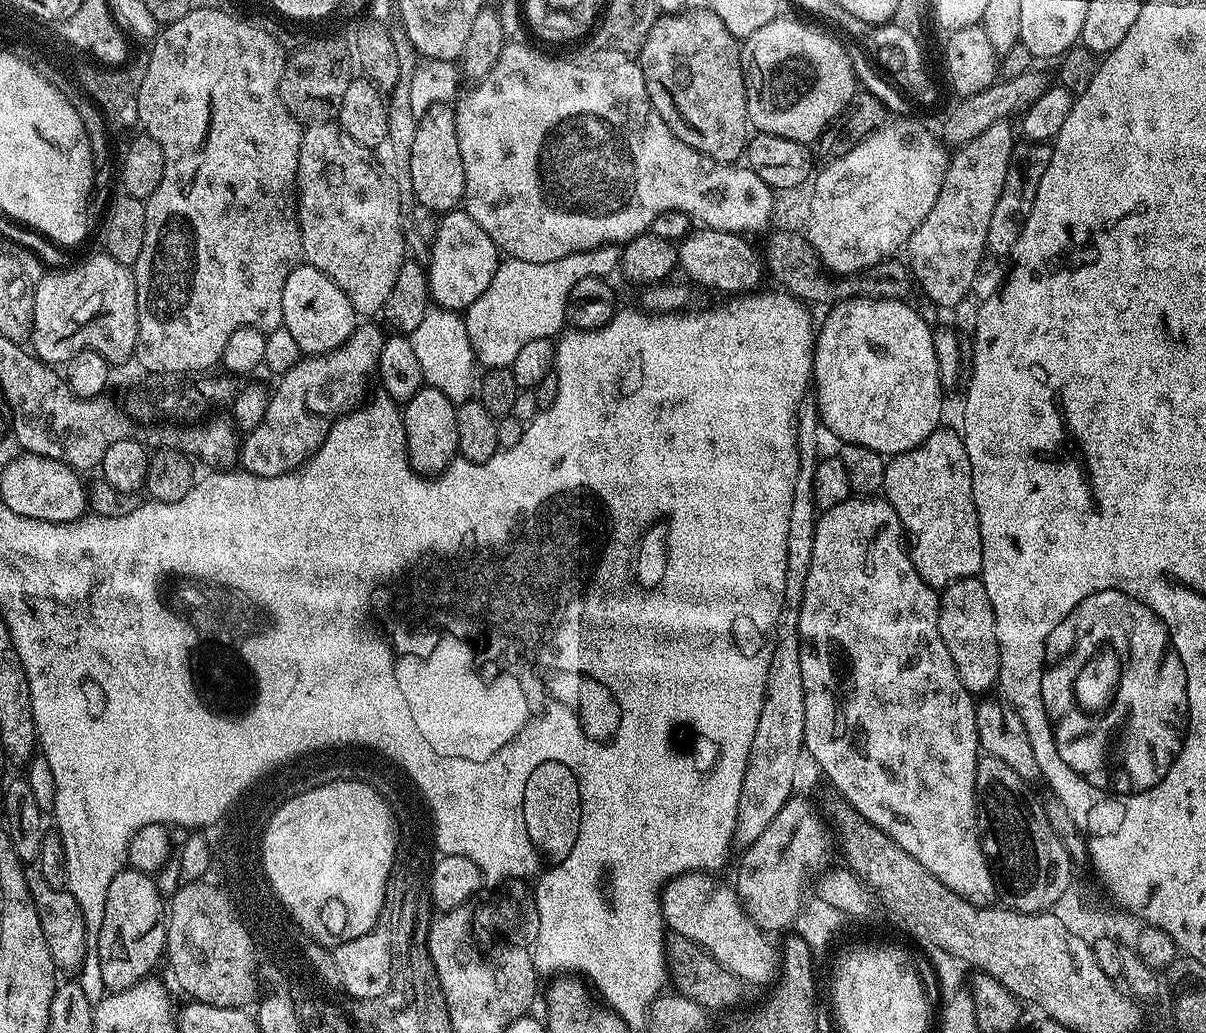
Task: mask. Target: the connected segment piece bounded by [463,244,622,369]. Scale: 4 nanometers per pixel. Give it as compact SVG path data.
M603 244L578 254L566 254L566 258L554 262L501 259L494 278L490 278L490 286L478 294L463 317L475 359L485 369L507 368L522 346L538 342L538 338L559 337L566 324L568 299L575 284L591 276L611 277L611 272L620 268L621 253L621 245Z

